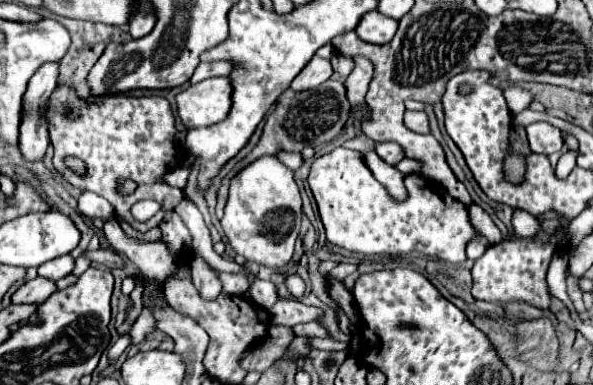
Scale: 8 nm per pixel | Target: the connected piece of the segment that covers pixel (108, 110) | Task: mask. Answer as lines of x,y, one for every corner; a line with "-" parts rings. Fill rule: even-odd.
58,86
56,92
52,94
52,100
48,102
48,106
50,106
48,108
48,124
50,124
50,142
54,146
54,166
64,176
64,180
68,180
70,184
104,196
114,206
114,212
118,216
122,216
126,222
130,222
138,232
148,232
148,230
156,228
162,222
166,210
174,210
176,204
184,198
180,188
172,188
172,186
160,182
160,178
166,172
174,170
182,162
182,156
184,156
184,152
178,146
174,146
176,128
174,128
174,114
170,110
170,104
168,104
168,100
164,100
160,96
136,98
136,96
124,96
124,94
120,94
120,96
102,96
102,98
94,98
94,100
96,100
94,104
88,104
88,102
80,100
66,86
-
68,156
80,158
86,164
86,174
84,176
76,174
74,170
70,170
64,164
64,160
-
120,178
134,180
138,184
136,190
132,194
128,194
128,196
122,196
120,190
118,190
118,180
-
144,198
160,202
162,210
158,214
154,214
148,222
138,222
130,214
130,208
132,208
132,204
136,204
138,200
144,200

